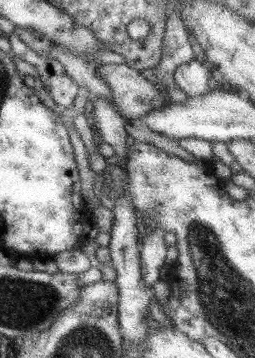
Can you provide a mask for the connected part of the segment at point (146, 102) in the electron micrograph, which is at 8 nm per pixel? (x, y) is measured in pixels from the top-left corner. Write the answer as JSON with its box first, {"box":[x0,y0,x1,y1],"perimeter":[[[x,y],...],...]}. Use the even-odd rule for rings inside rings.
{"box":[95,63,168,121],"perimeter":[[[124,63],[102,64],[95,70],[110,87],[112,102],[126,121],[140,119],[168,104],[160,97],[160,91],[141,72]]]}

